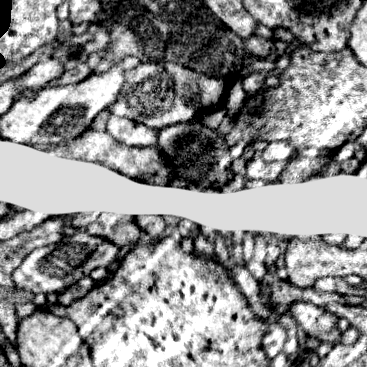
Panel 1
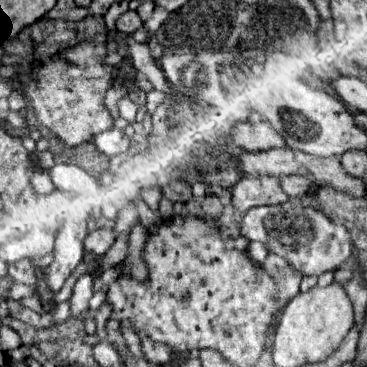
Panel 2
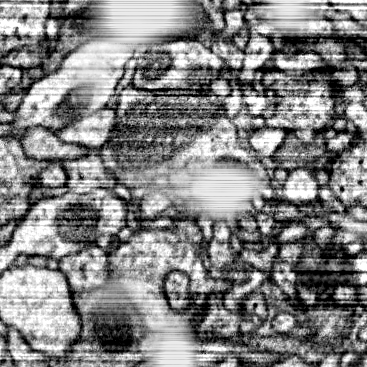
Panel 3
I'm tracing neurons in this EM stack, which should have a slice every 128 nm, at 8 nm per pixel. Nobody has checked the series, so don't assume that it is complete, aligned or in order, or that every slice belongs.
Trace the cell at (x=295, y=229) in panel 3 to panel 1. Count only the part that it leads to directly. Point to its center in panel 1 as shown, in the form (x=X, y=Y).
(x=326, y=286)

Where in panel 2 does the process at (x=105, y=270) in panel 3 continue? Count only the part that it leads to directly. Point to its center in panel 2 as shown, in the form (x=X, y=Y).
(x=287, y=281)

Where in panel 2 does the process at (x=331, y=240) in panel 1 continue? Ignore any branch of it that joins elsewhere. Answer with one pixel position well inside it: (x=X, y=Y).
(x=69, y=179)

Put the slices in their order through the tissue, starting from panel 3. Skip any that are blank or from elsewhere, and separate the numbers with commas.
3, 2, 1

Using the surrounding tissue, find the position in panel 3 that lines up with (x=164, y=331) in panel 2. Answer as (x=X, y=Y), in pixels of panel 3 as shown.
(x=194, y=321)

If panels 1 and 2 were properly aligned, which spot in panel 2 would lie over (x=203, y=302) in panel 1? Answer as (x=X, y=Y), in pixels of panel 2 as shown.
(x=158, y=254)

